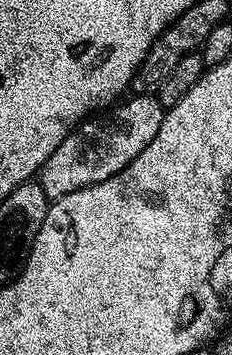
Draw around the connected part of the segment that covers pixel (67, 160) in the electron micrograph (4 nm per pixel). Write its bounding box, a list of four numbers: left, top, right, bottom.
[37,95,165,201]

